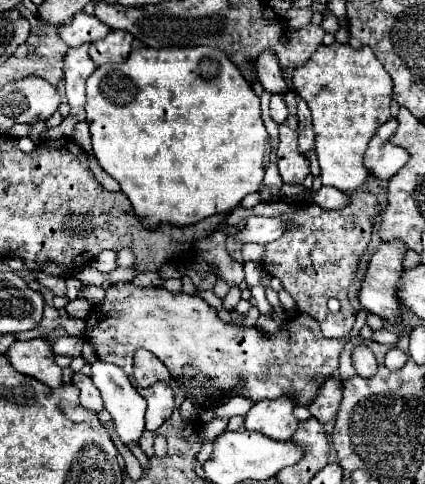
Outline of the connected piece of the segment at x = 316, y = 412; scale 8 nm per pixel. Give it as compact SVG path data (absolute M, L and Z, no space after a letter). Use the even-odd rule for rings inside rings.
M329 378L325 382L325 388L321 388L321 396L317 396L317 400L309 404L309 412L323 424L331 422L339 412L341 396L343 396L341 382L335 378Z

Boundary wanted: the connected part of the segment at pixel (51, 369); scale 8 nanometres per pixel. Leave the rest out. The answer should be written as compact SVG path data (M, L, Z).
M33 338L25 342L17 340L7 350L7 356L17 372L33 376L49 388L57 388L63 384L61 368L57 366L51 344L45 338Z

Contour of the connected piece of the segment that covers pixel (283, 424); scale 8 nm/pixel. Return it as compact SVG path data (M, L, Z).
M261 400L245 414L243 428L265 434L273 440L289 440L297 430L297 418L293 416L293 400Z

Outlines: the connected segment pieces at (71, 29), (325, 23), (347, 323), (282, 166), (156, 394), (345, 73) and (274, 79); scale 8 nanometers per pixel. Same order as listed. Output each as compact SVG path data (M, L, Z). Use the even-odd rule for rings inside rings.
M77 12L77 16L73 16L71 24L63 24L57 26L57 36L67 44L67 46L81 46L85 42L95 42L103 36L109 34L109 26L103 24L101 20L97 20L95 16L89 16L85 12Z
M325 8L325 12L323 12L321 28L323 28L325 32L329 32L329 34L335 34L335 32L339 30L339 20L337 20L337 16L335 16L329 8Z
M355 192L351 202L341 210L323 210L317 204L289 204L285 200L261 202L251 210L239 206L229 214L227 224L237 226L251 214L285 220L289 226L285 228L283 236L265 246L265 254L261 258L263 270L283 282L283 288L297 302L297 310L315 318L327 338L345 338L349 336L357 314L357 310L349 304L349 286L355 280L359 258L371 242L379 212L379 202L373 194ZM329 298L337 298L341 302L339 312L333 314L327 308Z
M293 90L285 92L285 104L289 116L279 124L277 168L285 184L303 184L309 174L309 160L305 160L297 146L297 102Z
M132 380L132 384L135 386L137 391L145 400L147 400L147 416L145 416L145 429L149 431L155 431L169 416L171 416L171 412L173 412L173 406L171 404L175 404L173 402L173 390L171 390L171 386L169 384L153 384L151 388L143 389L136 385L134 380Z
M331 44L331 46L319 46L311 58L293 70L291 76L293 88L301 94L303 100L307 100L313 116L313 130L315 130L315 150L319 150L319 166L321 166L321 180L323 186L333 186L341 192L353 192L367 184L371 178L371 172L363 166L363 156L367 150L367 144L373 136L373 132L385 124L391 114L389 114L389 102L391 102L391 92L393 92L393 80L385 72L383 64L377 60L377 56L365 46L363 50L353 50L351 46L345 44Z
M263 50L263 54L255 60L257 64L257 78L263 84L265 90L273 92L285 92L287 84L281 76L281 66L279 66L279 58L275 56L275 52L271 50Z

